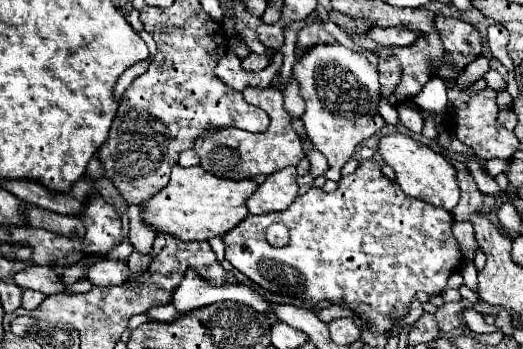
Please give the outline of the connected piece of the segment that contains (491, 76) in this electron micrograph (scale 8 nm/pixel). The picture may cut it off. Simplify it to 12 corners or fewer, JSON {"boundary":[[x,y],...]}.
{"boundary":[[497,70],[485,74],[487,86],[493,90],[505,90],[505,80]]}

